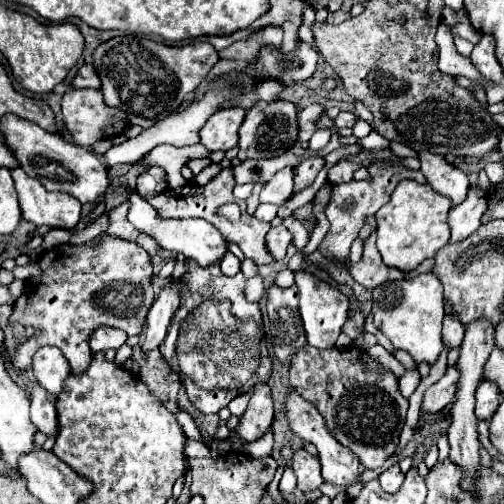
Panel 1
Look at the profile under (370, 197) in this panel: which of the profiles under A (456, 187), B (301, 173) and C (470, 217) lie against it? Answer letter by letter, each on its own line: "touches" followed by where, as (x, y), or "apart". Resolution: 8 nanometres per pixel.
A: touches (423, 176)
B: apart
C: apart

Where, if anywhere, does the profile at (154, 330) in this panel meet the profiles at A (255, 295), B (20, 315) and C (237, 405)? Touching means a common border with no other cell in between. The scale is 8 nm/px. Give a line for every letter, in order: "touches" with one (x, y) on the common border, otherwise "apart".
A: apart
B: touches (146, 314)
C: apart

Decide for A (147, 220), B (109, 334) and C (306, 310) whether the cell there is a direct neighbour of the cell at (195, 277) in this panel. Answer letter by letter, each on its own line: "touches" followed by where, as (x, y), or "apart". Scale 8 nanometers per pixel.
A: touches (201, 265)
B: apart
C: apart

